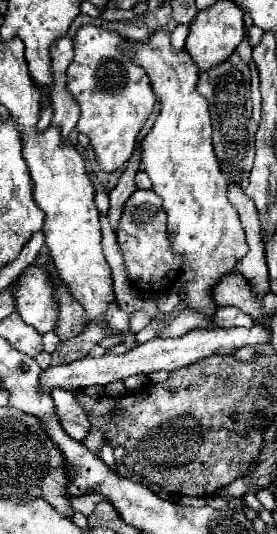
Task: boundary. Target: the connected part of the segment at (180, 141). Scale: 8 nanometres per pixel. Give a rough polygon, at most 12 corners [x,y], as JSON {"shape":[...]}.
{"shape":[[170,33],[124,39],[160,113],[142,141],[190,309],[246,255],[200,71]]}

